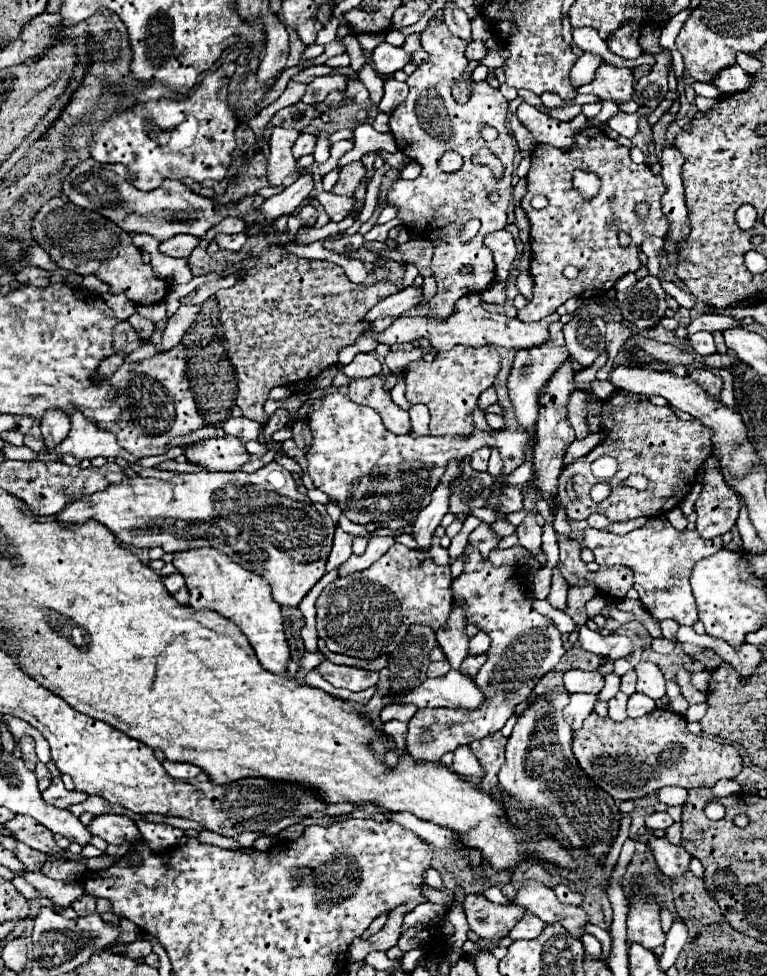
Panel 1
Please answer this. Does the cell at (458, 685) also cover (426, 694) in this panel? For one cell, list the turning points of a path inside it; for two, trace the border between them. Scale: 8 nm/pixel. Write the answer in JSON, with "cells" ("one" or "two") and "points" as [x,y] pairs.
{"cells":"one","points":[[427,695]]}

